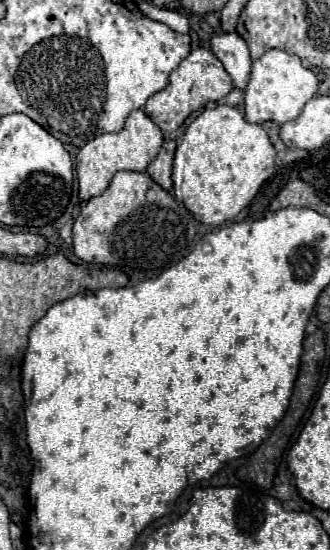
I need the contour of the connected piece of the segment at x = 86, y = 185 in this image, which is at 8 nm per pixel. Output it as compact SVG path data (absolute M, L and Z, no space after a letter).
M134 110L126 118L126 124L120 132L116 134L98 134L94 140L90 140L80 152L76 154L76 176L78 176L78 198L80 206L84 206L90 198L100 196L112 176L120 170L130 170L130 172L144 172L148 164L156 158L156 154L162 148L162 132L160 128L144 114L144 110Z

